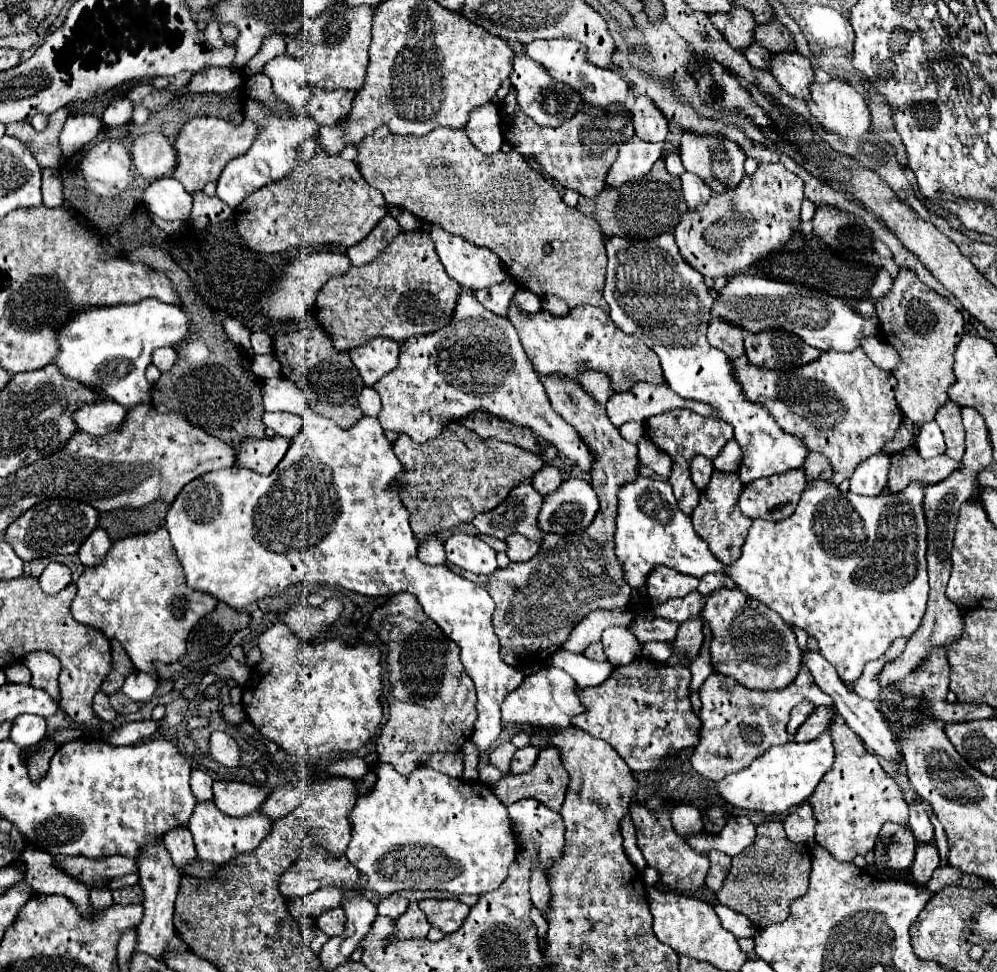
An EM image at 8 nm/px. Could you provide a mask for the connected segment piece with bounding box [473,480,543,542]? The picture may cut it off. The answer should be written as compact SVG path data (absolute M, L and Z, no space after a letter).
M531 480L521 482L511 490L503 504L493 508L487 514L479 514L473 520L473 526L481 534L495 536L505 540L509 534L519 532L525 534L529 540L541 542L543 532L537 528L537 514L543 504L543 496L531 486Z

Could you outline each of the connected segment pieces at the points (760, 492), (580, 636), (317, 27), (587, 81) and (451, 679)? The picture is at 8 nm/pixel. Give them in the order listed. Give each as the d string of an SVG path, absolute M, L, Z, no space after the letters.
M789 470L775 478L761 478L743 486L739 494L739 510L749 518L779 522L793 514L803 490L803 470Z
M629 608L593 610L591 614L587 614L587 618L583 618L583 622L579 622L579 626L575 626L575 630L571 630L571 638L567 638L567 642L563 644L563 650L581 654L587 644L601 640L601 634L605 628L621 626L621 624L627 626L631 620L633 620L633 614Z
M333 4L319 18L305 20L297 36L287 36L287 54L299 58L307 66L307 80L315 88L323 90L351 90L357 92L365 82L365 70L369 62L371 44L371 18L369 6L349 8L345 4Z
M535 40L527 46L527 54L535 58L537 64L541 64L551 78L557 82L563 82L565 86L571 86L575 92L581 94L583 102L589 106L605 108L609 104L623 104L629 94L629 84L621 78L621 74L609 70L609 68L597 68L589 62L585 62L585 46L573 40Z
M407 592L395 594L395 596L391 596L385 604L381 604L381 606L371 614L371 618L369 618L369 628L375 630L375 634L379 636L379 640L387 646L387 658L385 658L385 660L387 660L387 666L389 666L389 684L391 684L391 688L389 688L389 698L387 698L387 702L389 702L389 720L381 726L381 734L377 736L379 762L389 762L399 774L409 774L411 770L415 770L415 768L419 766L419 762L421 762L423 758L429 758L431 752L459 752L459 750L463 748L463 744L471 738L471 734L473 734L473 724L475 724L475 718L477 718L477 710L475 710L475 702L477 702L475 686L473 686L471 678L467 678L467 674L463 672L463 666L461 666L461 660L459 660L459 646L455 646L455 642L451 642L451 640L439 630L439 626L437 626L435 622L431 622L431 620L423 614L423 610L421 610L419 602L415 600L415 596L413 596L413 594L407 594Z

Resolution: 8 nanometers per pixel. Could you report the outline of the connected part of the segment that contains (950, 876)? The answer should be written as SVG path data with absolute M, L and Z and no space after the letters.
M939 866L935 872L933 872L933 878L927 882L925 888L929 888L931 892L939 892L943 890L945 886L951 886L951 884L959 884L961 880L965 880L963 886L971 886L975 876L967 876L963 874L961 870L955 870L953 866Z

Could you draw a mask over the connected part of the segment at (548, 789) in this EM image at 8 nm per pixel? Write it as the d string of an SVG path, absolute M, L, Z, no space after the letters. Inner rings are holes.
M547 748L547 750L541 750L541 752L539 752L539 758L537 758L537 762L533 764L533 768L531 768L529 772L503 776L501 780L497 780L497 782L493 784L493 792L497 794L497 798L499 798L505 806L511 806L513 802L523 800L523 798L535 798L535 800L539 800L541 804L545 804L547 808L559 812L559 810L561 810L561 804L563 804L563 798L565 798L567 784L569 784L569 778L567 778L565 768L561 766L561 754L559 754L559 750Z

